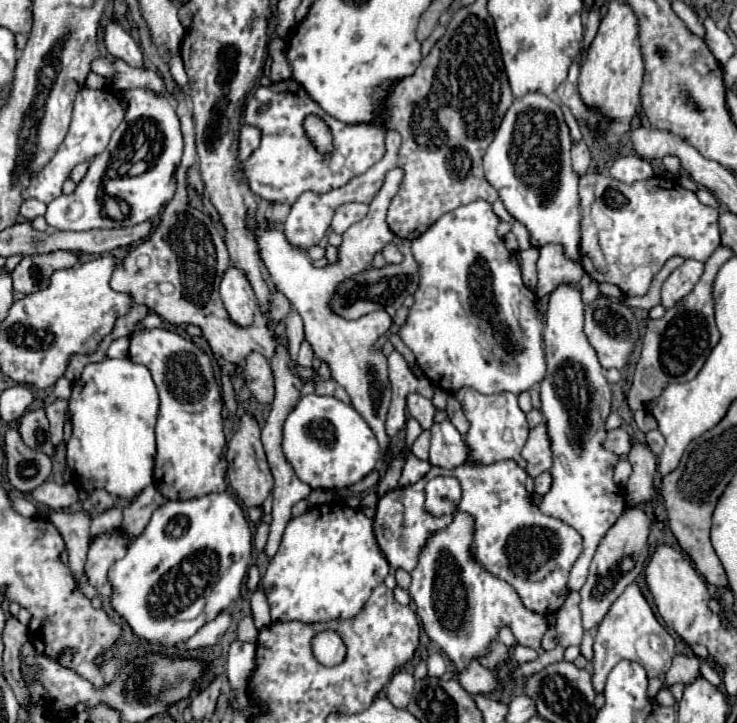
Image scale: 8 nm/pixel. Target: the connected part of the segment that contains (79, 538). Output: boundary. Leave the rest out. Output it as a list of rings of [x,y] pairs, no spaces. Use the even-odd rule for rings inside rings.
[[[52,511],[48,517],[54,527],[60,531],[60,535],[66,541],[66,553],[68,553],[68,565],[72,569],[72,575],[76,581],[80,581],[80,575],[84,571],[86,553],[90,547],[90,535],[88,535],[88,523],[84,513],[64,513],[64,511]],[[76,521],[76,523],[72,523]]]

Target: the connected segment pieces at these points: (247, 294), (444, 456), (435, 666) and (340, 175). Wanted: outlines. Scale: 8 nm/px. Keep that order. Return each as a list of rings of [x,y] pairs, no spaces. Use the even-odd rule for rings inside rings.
[[[230,267],[224,273],[224,279],[220,283],[220,295],[222,295],[224,307],[230,315],[230,319],[238,327],[246,327],[256,321],[258,303],[256,303],[256,297],[254,297],[254,291],[252,291],[248,279],[244,277],[244,273],[240,269]]]
[[[450,421],[434,423],[434,437],[430,439],[430,465],[452,469],[468,463],[468,447]]]
[[[432,653],[428,657],[428,675],[430,677],[442,677],[446,669],[448,669],[448,665],[446,665],[446,659],[442,653]]]
[[[280,81],[272,83],[268,87],[260,87],[244,109],[244,121],[246,125],[252,125],[260,129],[262,141],[258,149],[240,165],[240,171],[244,173],[244,179],[254,195],[268,203],[286,203],[292,205],[302,193],[328,193],[330,189],[338,189],[346,185],[350,179],[362,175],[370,165],[380,161],[384,157],[384,127],[376,123],[368,125],[346,125],[314,103],[308,93],[294,81]],[[262,103],[268,103],[270,109],[266,113],[258,113],[258,107]],[[306,115],[318,115],[326,121],[326,125],[332,129],[334,135],[334,151],[330,157],[322,157],[316,153],[312,143],[306,139],[302,121]]]

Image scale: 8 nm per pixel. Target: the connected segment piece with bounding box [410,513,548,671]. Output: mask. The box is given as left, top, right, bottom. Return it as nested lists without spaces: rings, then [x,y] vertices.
[[[458,513],[446,529],[440,529],[426,539],[426,545],[418,555],[418,565],[410,571],[410,595],[416,603],[422,627],[426,635],[442,647],[456,671],[462,671],[472,659],[478,659],[488,651],[490,643],[498,637],[500,625],[510,625],[518,643],[534,649],[540,649],[542,635],[548,629],[542,615],[522,605],[512,585],[486,573],[486,569],[474,561],[472,543],[474,519],[468,513]]]

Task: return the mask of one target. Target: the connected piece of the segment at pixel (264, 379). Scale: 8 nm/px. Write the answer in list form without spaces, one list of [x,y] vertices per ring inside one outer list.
[[[250,353],[242,367],[242,377],[246,381],[246,387],[250,389],[252,397],[258,403],[272,403],[274,399],[274,377],[272,369],[266,357],[260,353]]]

